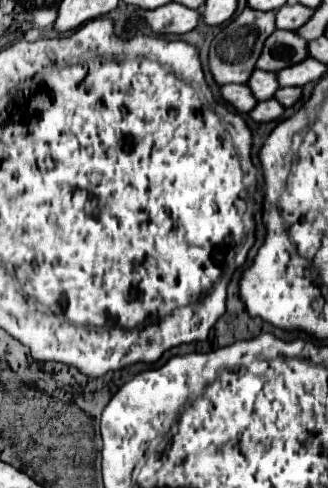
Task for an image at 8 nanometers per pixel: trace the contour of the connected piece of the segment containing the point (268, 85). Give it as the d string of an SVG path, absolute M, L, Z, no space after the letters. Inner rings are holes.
M256 69L248 81L248 87L252 89L254 97L258 101L266 101L266 99L272 99L276 95L276 91L280 89L278 85L278 77L276 73L266 73L262 69Z

